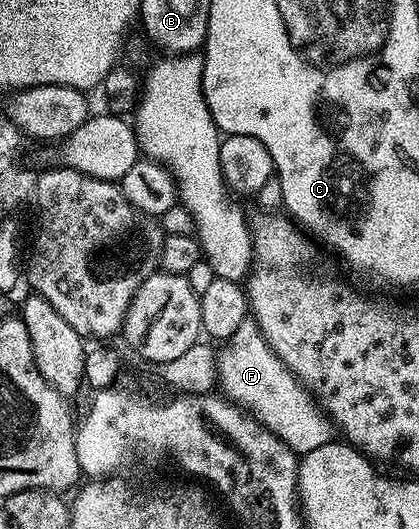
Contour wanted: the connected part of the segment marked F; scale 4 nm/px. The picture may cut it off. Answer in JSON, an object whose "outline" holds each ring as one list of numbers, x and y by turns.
{"outline":[[252,318,239,322,239,330,220,345,217,357,217,384,225,399,233,401,254,416,291,451,304,454,334,439,332,420,321,411,313,395,287,370,285,363,271,350,259,326]]}

